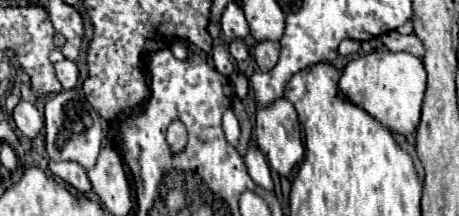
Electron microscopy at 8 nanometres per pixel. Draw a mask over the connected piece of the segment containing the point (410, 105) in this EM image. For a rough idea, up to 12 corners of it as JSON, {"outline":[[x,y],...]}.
{"outline":[[387,49],[351,59],[339,95],[391,133],[421,119],[427,73]]}

